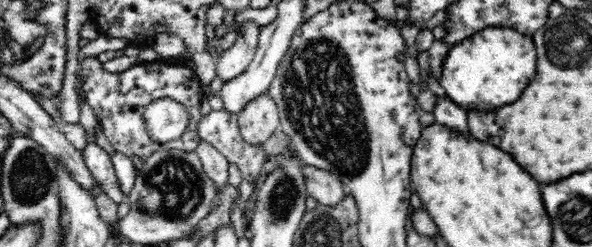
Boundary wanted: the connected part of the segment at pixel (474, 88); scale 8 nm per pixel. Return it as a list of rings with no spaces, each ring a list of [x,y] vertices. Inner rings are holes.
[[[487,27],[451,46],[441,67],[445,96],[466,112],[491,111],[517,101],[535,75],[537,53],[533,43],[532,36],[507,27]]]

